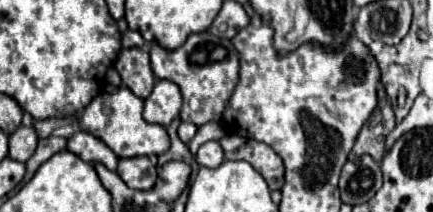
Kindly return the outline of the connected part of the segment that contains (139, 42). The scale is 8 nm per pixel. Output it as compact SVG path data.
M127 30L123 34L123 48L133 48L133 46L139 46L143 48L147 42L143 40L143 36L139 32L133 32L133 30Z

